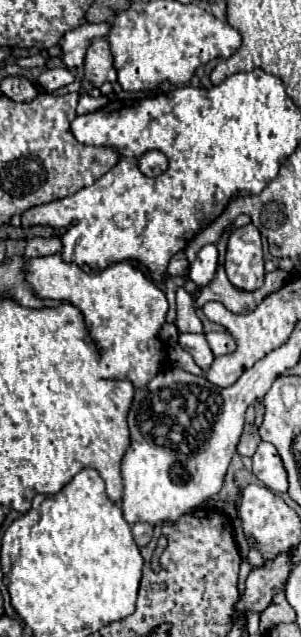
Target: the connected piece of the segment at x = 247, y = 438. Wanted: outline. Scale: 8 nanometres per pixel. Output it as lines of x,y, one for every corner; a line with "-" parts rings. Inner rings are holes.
250,406
246,410
246,424
244,424
244,432
240,436
240,442
238,442
238,452
240,456
252,456
256,452
260,444
260,434
258,434
258,428
254,424
254,406

